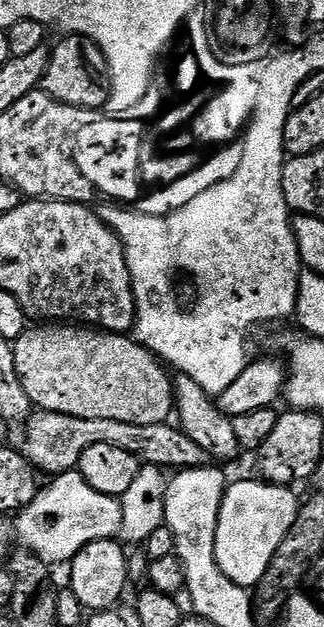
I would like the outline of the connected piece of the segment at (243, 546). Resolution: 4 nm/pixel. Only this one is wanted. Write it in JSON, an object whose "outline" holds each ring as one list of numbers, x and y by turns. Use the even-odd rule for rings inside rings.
{"outline":[[261,478,253,479,238,480,235,484,233,481,226,488,220,506,219,525,216,526,216,562,220,566,220,570,224,570,224,574,228,578,232,578,232,582,236,582,236,586,247,590,257,589,258,583,270,568,276,550,280,550,280,542,284,542,284,538,292,530,300,507,299,497,294,497,295,489,293,487,267,484]]}

